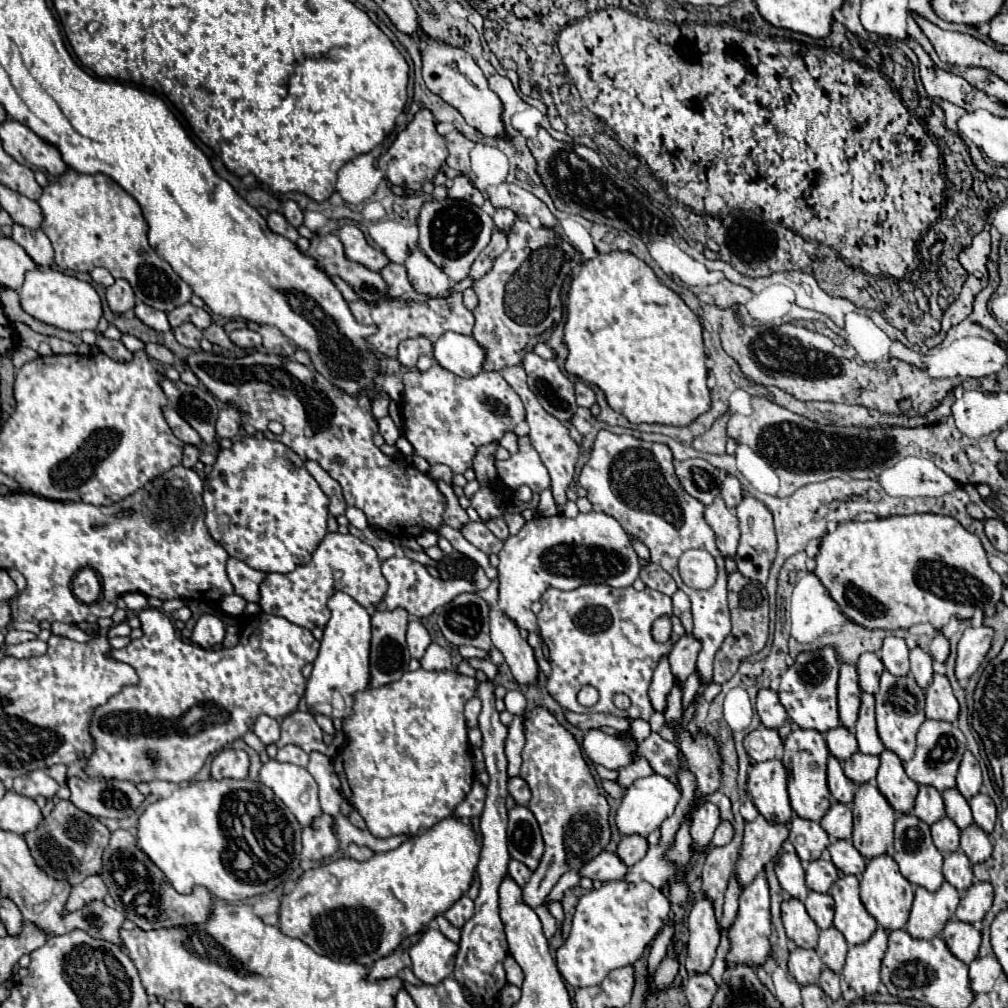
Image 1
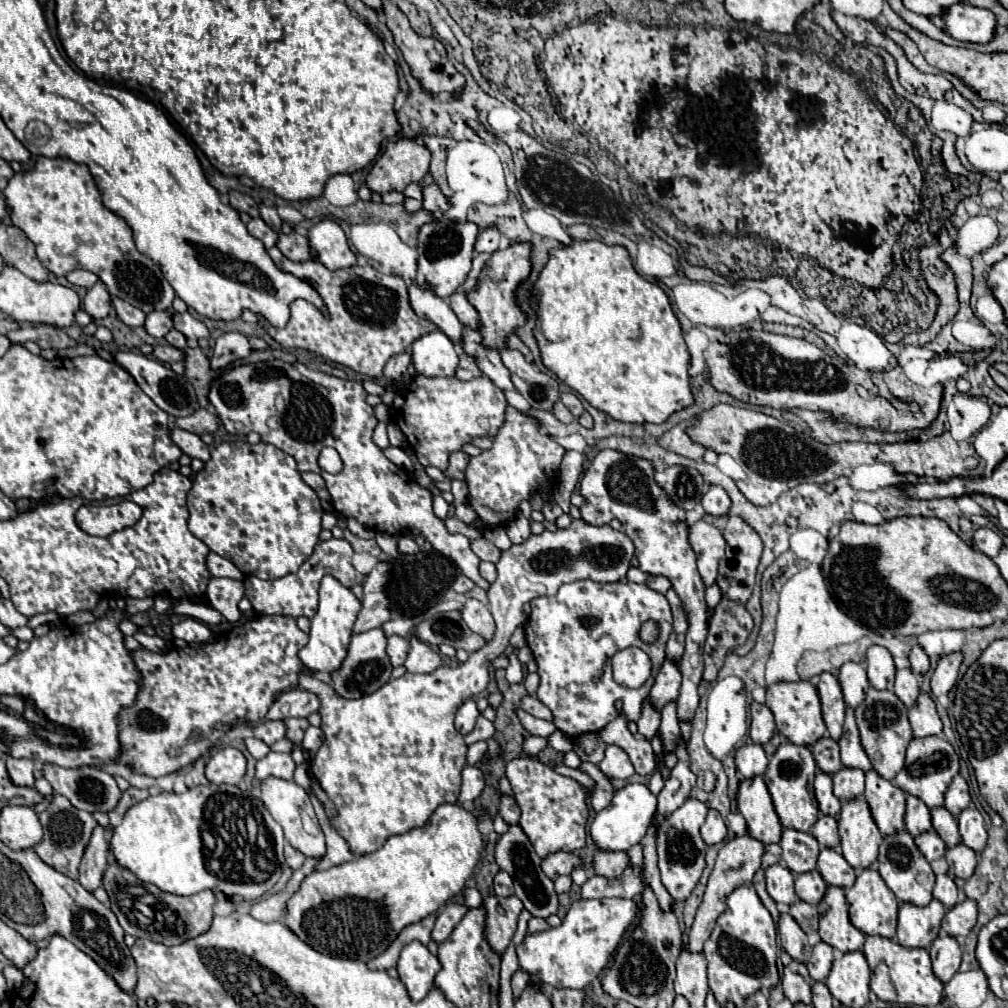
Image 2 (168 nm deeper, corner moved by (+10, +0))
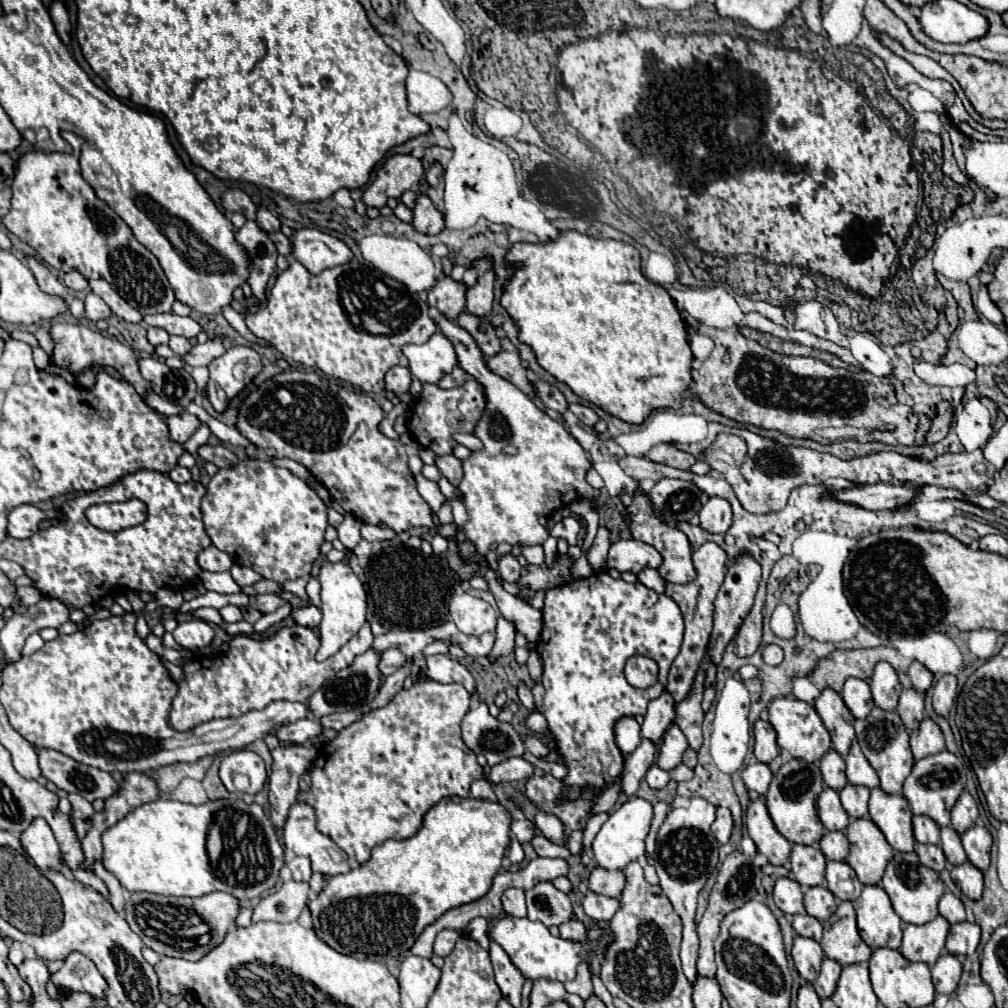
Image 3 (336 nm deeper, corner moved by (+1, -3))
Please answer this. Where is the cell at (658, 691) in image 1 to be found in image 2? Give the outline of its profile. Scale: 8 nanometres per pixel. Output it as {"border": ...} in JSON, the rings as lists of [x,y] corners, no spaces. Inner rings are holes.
{"border":[[[646,698],[644,706],[642,706],[642,716],[640,716],[640,720],[638,720],[638,732],[640,732],[646,740],[650,740],[652,736],[656,736],[658,728],[660,728],[660,712],[658,712],[658,708],[652,706],[650,698]]]}

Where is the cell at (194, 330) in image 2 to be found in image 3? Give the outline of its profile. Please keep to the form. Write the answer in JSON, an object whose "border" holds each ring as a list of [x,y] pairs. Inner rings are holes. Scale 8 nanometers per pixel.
{"border":[[[173,313],[145,315],[143,323],[165,329],[169,335],[183,335],[187,339],[195,337],[201,331],[201,325],[197,321],[193,321],[191,317],[179,317],[179,315],[173,315]]]}

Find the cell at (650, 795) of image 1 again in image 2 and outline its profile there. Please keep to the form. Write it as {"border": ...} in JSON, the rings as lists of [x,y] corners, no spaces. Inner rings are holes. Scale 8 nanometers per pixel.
{"border":[[[638,782],[626,784],[614,794],[612,802],[596,814],[590,826],[590,836],[602,850],[628,850],[636,842],[642,842],[654,814],[656,814],[656,796],[650,792],[650,788]]]}

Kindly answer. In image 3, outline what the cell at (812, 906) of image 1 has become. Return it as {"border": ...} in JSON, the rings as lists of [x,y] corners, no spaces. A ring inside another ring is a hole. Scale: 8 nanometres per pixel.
{"border":[[[797,915],[795,919],[793,919],[793,923],[791,923],[791,927],[793,927],[793,931],[797,933],[797,935],[801,935],[801,937],[811,937],[811,939],[815,939],[815,941],[821,941],[821,931],[823,931],[823,927],[821,927],[821,923],[817,921],[817,919],[813,919],[811,915]]]}

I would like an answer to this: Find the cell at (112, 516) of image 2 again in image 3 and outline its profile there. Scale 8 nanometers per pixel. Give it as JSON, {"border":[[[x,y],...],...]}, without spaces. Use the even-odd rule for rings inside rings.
{"border":[[[129,499],[123,503],[101,503],[87,507],[85,517],[103,531],[121,531],[143,523],[147,519],[147,507],[139,499]]]}

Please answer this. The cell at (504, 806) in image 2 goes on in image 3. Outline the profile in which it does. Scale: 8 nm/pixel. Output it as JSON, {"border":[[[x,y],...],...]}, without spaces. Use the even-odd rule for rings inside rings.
{"border":[[[521,819],[521,821],[513,821],[511,825],[511,833],[515,835],[515,839],[523,845],[523,843],[529,843],[535,835],[535,825],[529,821],[529,819]]]}

